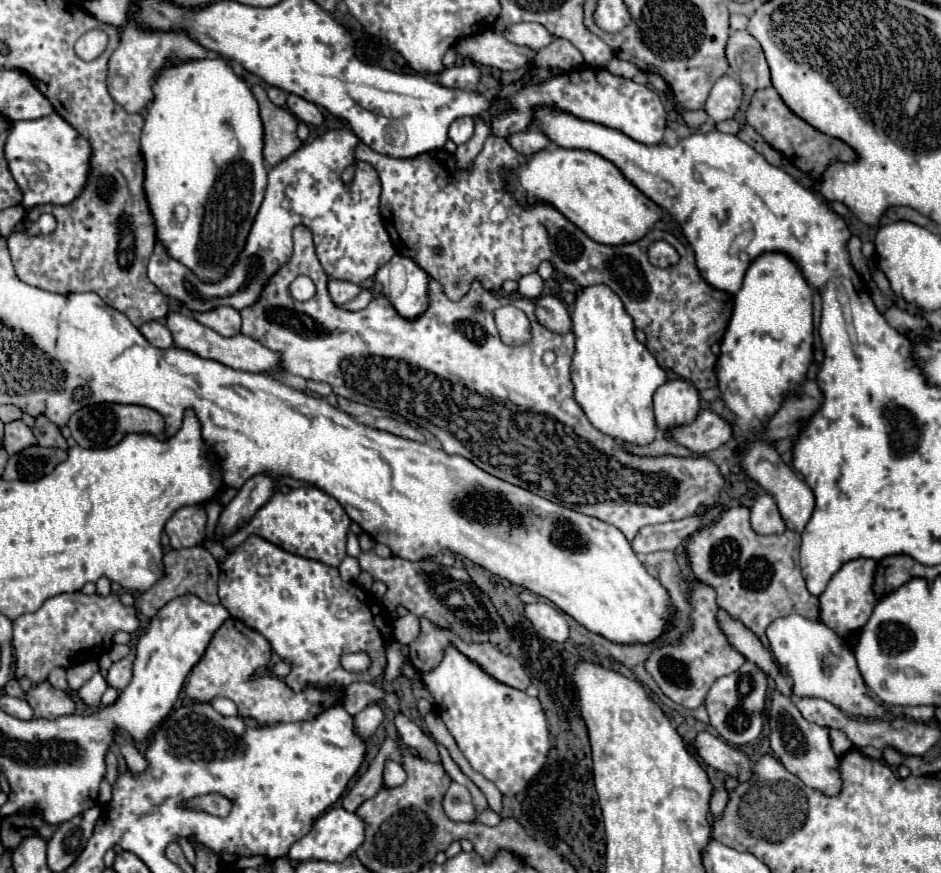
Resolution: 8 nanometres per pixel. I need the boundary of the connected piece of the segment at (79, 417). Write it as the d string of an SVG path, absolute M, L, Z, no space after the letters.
M102 403L102 405L90 405L80 411L76 411L70 417L68 429L72 431L74 441L84 449L108 449L120 443L128 433L146 433L160 437L164 431L164 419L160 413L140 407L140 405L116 405L116 403Z

